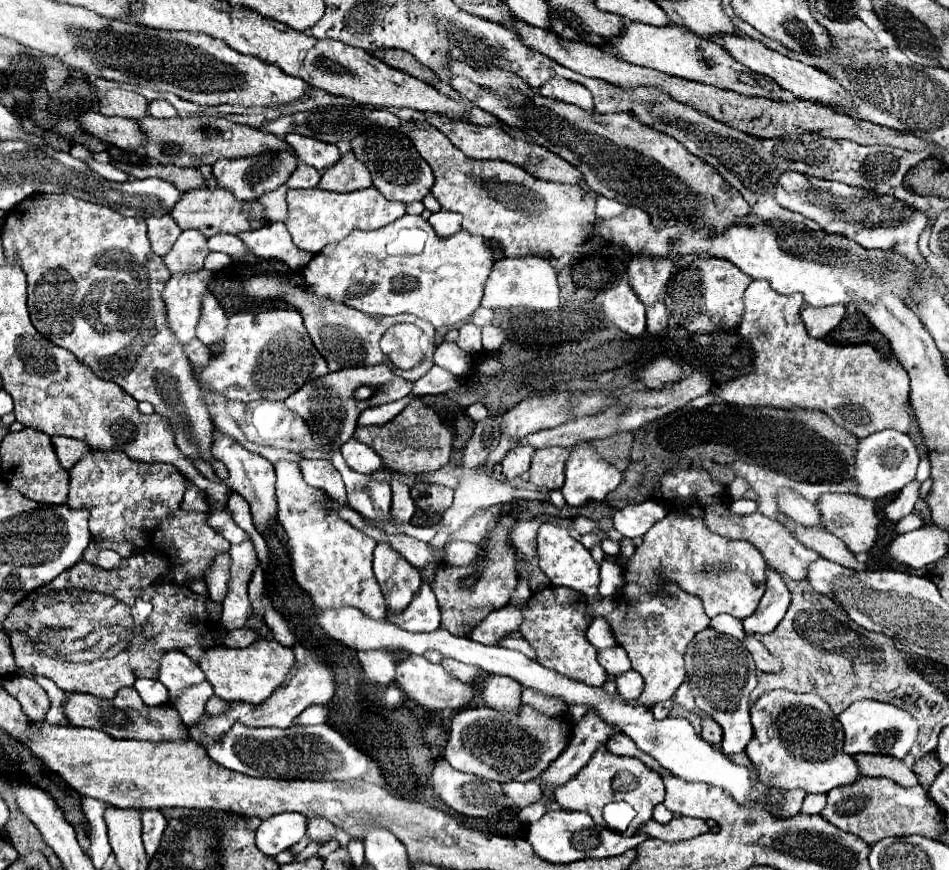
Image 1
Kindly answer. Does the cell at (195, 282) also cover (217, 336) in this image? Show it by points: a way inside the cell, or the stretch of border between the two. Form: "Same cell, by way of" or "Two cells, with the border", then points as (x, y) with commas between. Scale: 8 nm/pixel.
Two cells, with the border (196, 337), (196, 329), (199, 325), (199, 320), (201, 319), (203, 298), (205, 298), (207, 292), (210, 291)

